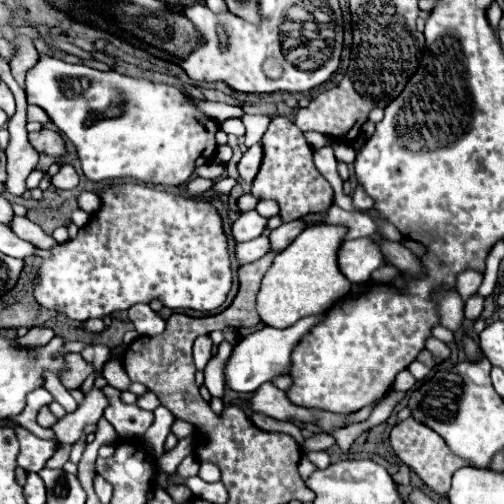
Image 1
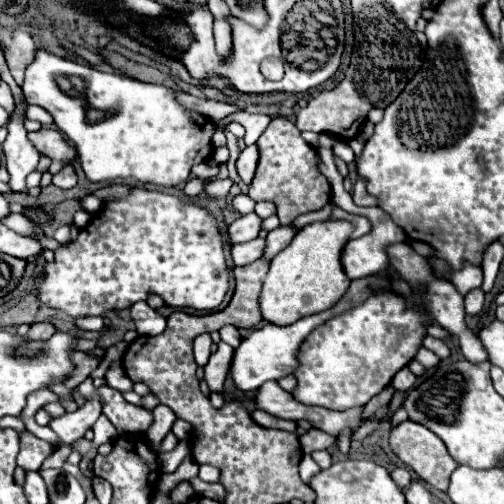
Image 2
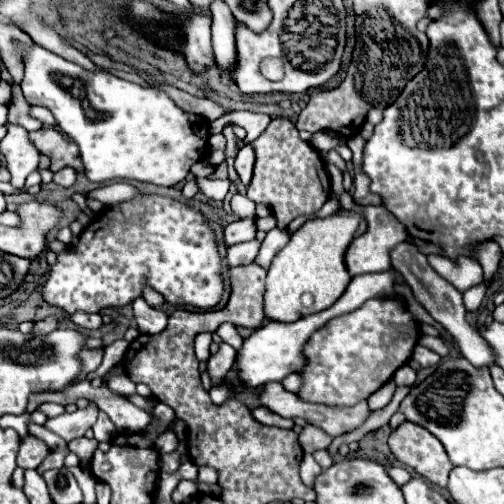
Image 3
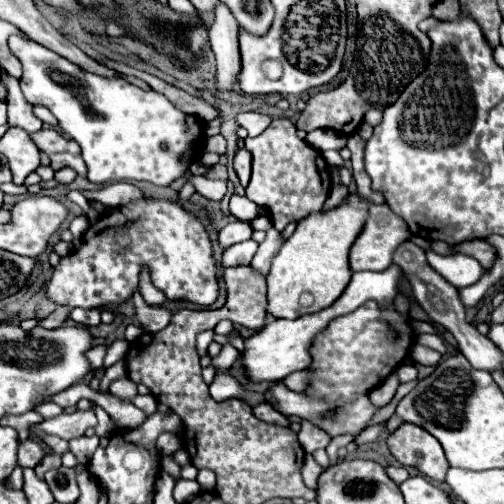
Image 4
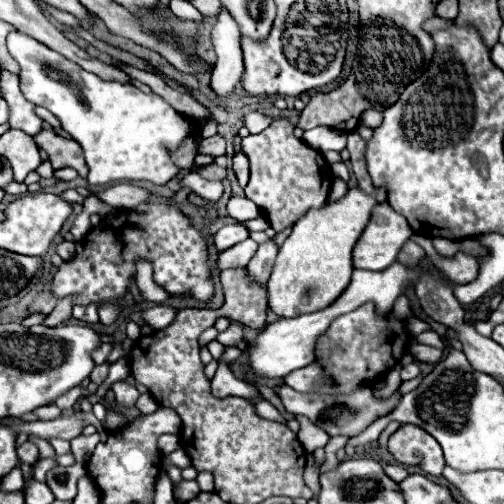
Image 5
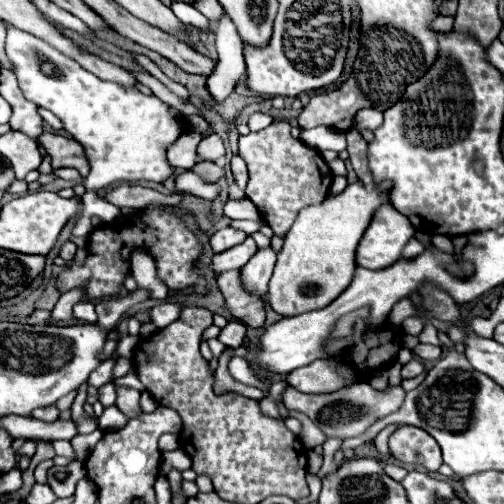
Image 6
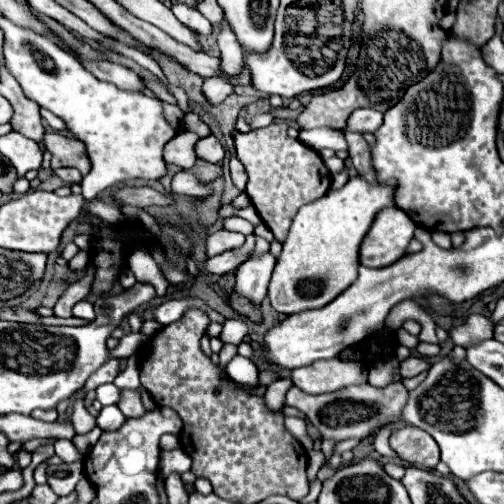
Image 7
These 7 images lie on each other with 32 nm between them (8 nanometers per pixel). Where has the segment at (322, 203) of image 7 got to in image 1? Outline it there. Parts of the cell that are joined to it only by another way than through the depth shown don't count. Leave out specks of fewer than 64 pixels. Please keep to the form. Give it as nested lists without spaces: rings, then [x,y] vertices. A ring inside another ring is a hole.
[[[344,224],[306,226],[286,250],[276,254],[258,294],[258,314],[264,324],[274,328],[292,326],[304,316],[330,310],[332,304],[350,292],[352,284],[338,266],[338,250],[346,234],[348,228]]]

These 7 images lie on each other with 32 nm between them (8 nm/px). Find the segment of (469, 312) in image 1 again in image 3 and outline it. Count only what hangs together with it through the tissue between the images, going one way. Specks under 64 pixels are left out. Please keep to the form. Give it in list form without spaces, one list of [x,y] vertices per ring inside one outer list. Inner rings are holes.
[[[482,280],[478,286],[472,286],[472,288],[464,290],[464,292],[462,292],[462,296],[464,296],[464,306],[466,306],[468,310],[478,310],[478,306],[480,306],[484,294],[486,294],[486,288],[488,288],[488,282]]]

